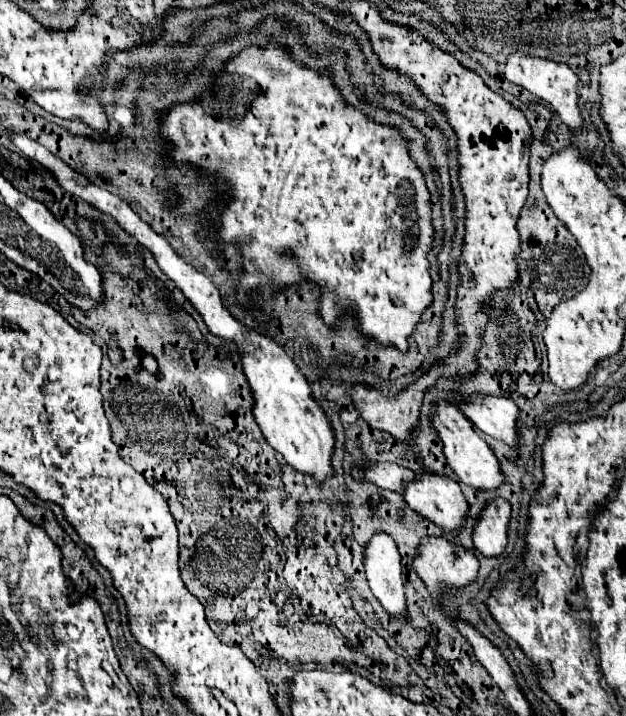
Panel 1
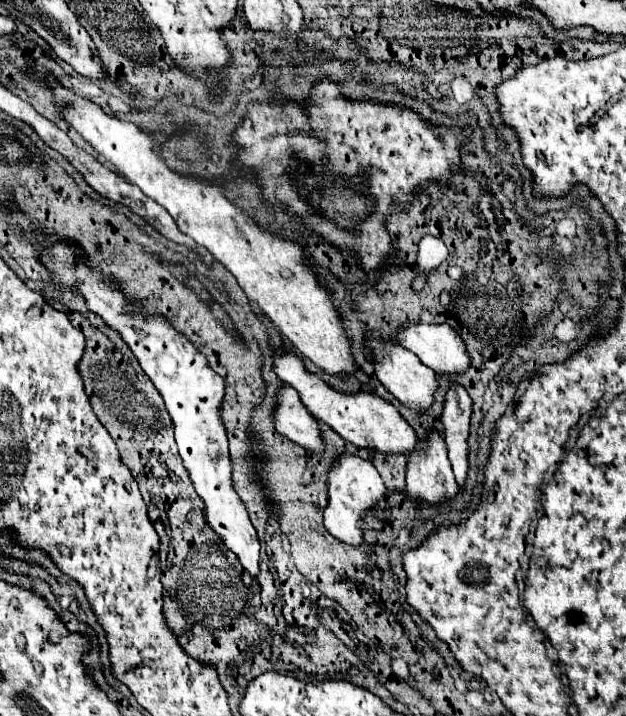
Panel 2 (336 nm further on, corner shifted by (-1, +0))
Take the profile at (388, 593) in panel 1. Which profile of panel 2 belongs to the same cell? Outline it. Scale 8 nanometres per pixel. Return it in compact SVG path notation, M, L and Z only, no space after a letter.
M340 455L326 475L328 483L328 505L324 509L324 527L340 541L350 545L362 543L362 517L368 507L374 507L384 495L384 483L370 461L364 461L358 455Z

